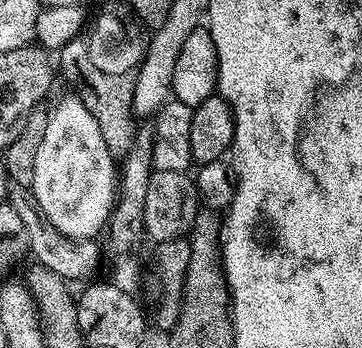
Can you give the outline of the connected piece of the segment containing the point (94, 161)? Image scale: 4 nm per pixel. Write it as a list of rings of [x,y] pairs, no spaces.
[[[79,96],[64,98],[56,107],[48,110],[46,132],[42,136],[42,144],[38,147],[38,156],[34,159],[34,184],[30,189],[38,207],[58,232],[73,239],[92,234],[92,190],[107,188],[108,162],[110,163],[110,155],[106,140],[102,140],[102,131],[98,129],[98,120],[90,116],[86,104]]]

